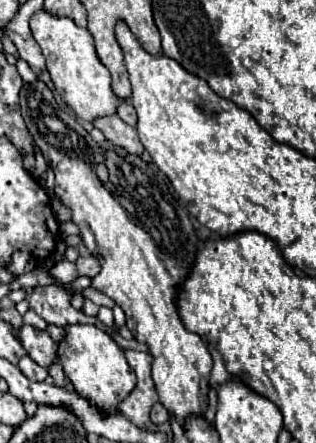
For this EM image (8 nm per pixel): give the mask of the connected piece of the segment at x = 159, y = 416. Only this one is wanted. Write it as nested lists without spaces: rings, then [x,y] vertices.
[[[156,403],[156,405],[152,407],[152,413],[150,413],[150,421],[152,421],[152,425],[162,425],[162,423],[166,423],[168,419],[170,419],[168,411],[166,411],[160,403]]]

